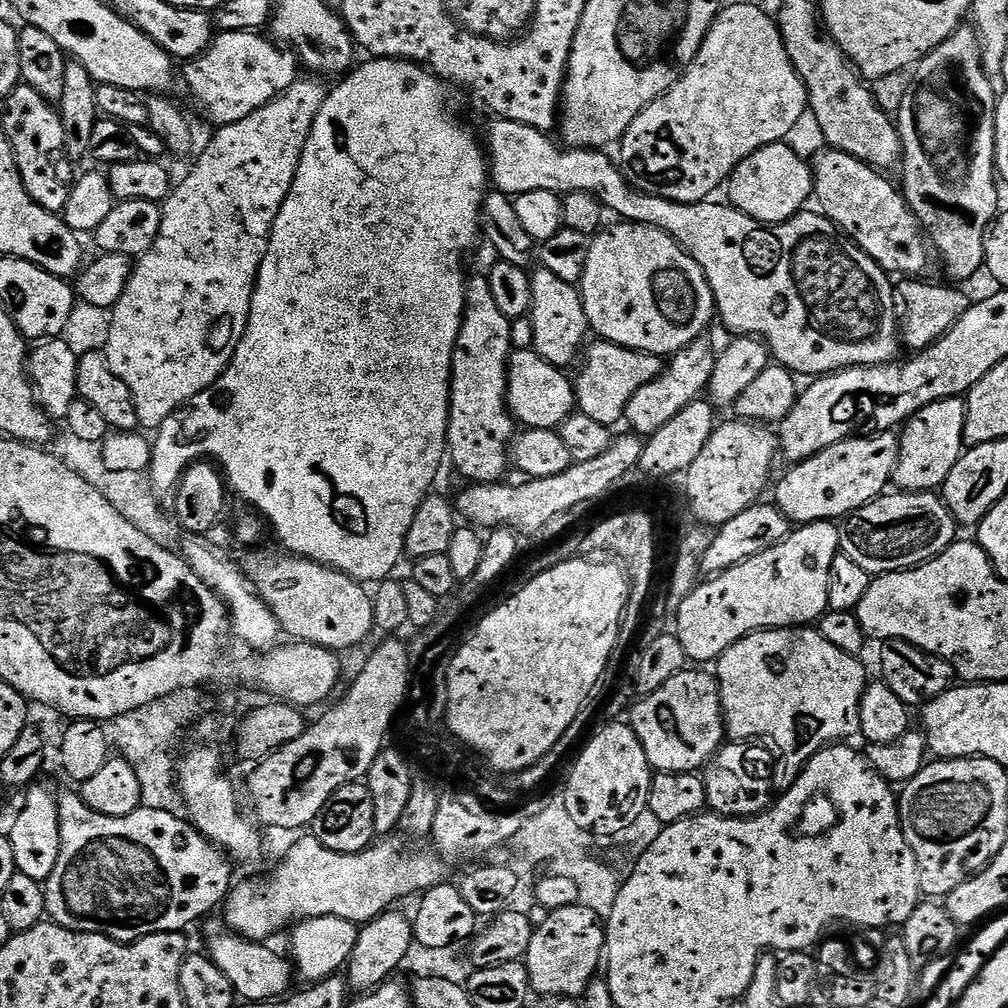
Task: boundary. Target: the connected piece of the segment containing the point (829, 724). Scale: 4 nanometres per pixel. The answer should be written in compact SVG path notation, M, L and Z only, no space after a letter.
M793 626L791 628L770 628L762 632L751 632L746 638L742 638L730 650L726 650L715 661L714 675L717 684L720 685L720 701L724 710L724 726L727 735L736 742L764 742L760 740L769 740L770 743L776 744L778 751L784 755L784 764L788 767L789 777L794 778L800 773L806 761L814 754L818 754L827 748L829 744L838 744L847 741L847 736L856 736L860 731L860 703L862 694L868 688L870 677L866 669L860 665L861 661L857 657L846 654L846 650L838 650L838 646L826 642L822 634L812 626Z

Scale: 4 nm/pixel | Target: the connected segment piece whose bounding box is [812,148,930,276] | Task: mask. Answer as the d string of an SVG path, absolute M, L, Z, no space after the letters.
M824 148L815 158L812 158L813 195L819 202L821 213L841 231L849 237L868 256L878 262L884 271L895 274L895 272L906 272L908 276L918 276L928 264L928 252L930 248L926 234L920 226L917 217L910 211L904 200L903 193L886 178L879 169L863 163L861 160L848 155L844 151Z

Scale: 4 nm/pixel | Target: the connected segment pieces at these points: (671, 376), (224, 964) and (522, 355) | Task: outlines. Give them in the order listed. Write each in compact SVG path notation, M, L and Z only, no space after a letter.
M701 338L678 350L667 361L663 374L654 378L654 382L646 382L646 386L642 386L642 390L638 390L634 398L630 398L626 424L628 420L629 426L632 427L629 429L633 433L644 438L652 436L658 430L662 430L662 426L666 426L666 422L670 422L674 414L686 410L690 402L699 400L705 395L710 378L714 374L718 355L717 349L715 347L712 349L706 341L707 339Z
M212 919L203 925L204 932L208 935L206 954L212 959L214 966L218 966L218 970L222 970L226 978L230 978L230 986L234 986L237 997L241 1001L253 1000L256 1004L262 1003L263 1000L275 1002L287 997L290 992L288 987L292 984L292 976L294 977L293 961L287 955L279 956L274 949L268 948L272 946L267 943L237 936L226 927L223 919Z
M535 350L513 351L508 361L508 410L524 428L559 429L566 418L577 411L576 390L561 369L556 368Z

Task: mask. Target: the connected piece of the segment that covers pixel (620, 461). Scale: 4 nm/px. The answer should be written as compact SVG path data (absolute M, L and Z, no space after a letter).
M636 434L627 435L617 435L609 444L606 454L601 454L598 458L590 458L590 462L574 462L566 470L562 470L562 474L554 474L550 478L538 478L537 480L528 478L523 481L525 484L516 484L513 488L508 484L504 484L505 482L473 483L468 486L468 489L460 497L455 497L454 507L463 519L464 516L468 519L465 521L469 525L479 526L484 530L502 527L513 529L520 534L523 534L523 532L536 532L539 528L546 527L551 520L556 520L559 516L574 511L579 504L588 504L591 500L602 499L616 483L619 482L620 484L627 474L639 465L640 455L644 449L644 440Z

